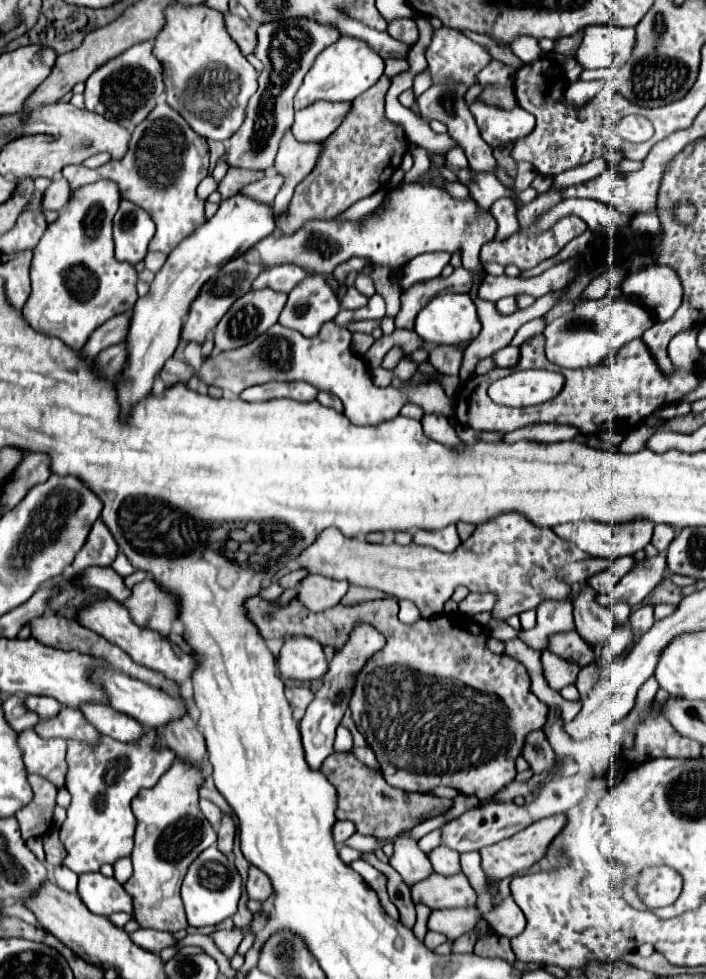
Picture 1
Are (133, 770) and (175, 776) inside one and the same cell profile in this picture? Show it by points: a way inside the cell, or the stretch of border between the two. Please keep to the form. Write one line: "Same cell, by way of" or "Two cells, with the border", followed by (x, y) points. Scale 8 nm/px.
Two cells, with the border (132, 851), (134, 848), (136, 818), (132, 811), (131, 802), (142, 789), (156, 786), (157, 782), (171, 768), (176, 759)

